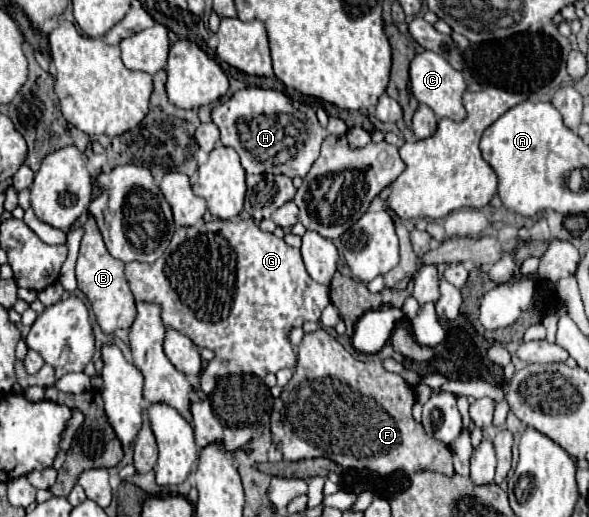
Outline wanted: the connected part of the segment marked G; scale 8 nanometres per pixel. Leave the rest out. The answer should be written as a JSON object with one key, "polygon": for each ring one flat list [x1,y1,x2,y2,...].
{"polygon":[[216,218,212,222,178,228,164,256,154,264,126,264,126,280,138,302,150,302,162,308,162,322,166,326,186,334,196,346,216,352,216,358,208,362,200,376,204,394,212,392,220,376,256,374,264,378,270,372,276,374,280,368,292,368,296,364,296,354,288,342,288,330,292,326,302,326,306,320,318,322,322,310,330,304,328,286,308,276,300,250,288,246,270,232,262,232,252,218,236,222]]}

